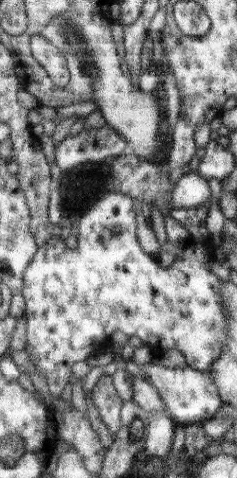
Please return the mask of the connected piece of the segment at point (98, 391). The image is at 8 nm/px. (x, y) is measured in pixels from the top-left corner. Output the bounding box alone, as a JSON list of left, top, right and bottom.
[93,373,126,437]

